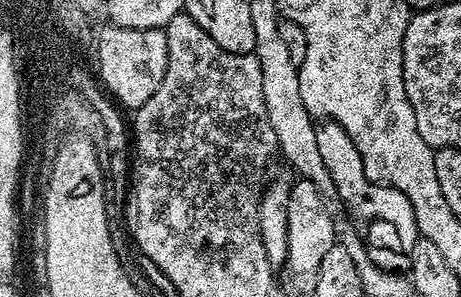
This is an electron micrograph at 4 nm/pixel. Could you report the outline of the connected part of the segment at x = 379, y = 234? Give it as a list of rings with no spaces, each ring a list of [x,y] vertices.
[[[322,119],[315,124],[314,130],[322,162],[324,167],[328,167],[328,175],[334,184],[333,194],[342,200],[345,216],[364,243],[368,259],[372,259],[376,267],[384,267],[384,271],[402,273],[409,270],[412,247],[416,247],[420,236],[412,203],[408,203],[408,198],[390,185],[368,179],[360,151],[356,151],[356,143],[348,139],[348,131],[344,131],[340,123]]]

